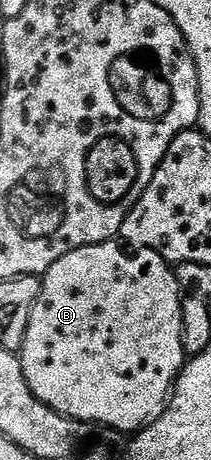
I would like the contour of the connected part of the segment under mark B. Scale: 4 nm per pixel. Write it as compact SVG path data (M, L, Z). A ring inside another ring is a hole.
M115 242L85 246L81 250L65 254L65 258L53 262L50 270L44 272L41 277L39 297L31 311L29 326L25 330L25 342L18 358L23 367L25 382L29 382L29 390L33 390L35 397L45 402L45 406L57 410L62 416L67 416L70 420L81 420L92 426L102 426L107 430L116 428L119 432L127 432L126 434L134 434L148 428L153 422L157 422L167 409L175 382L188 359L188 354L183 349L183 296L179 293L175 268L163 260L161 254L146 250L132 254L126 247Z

